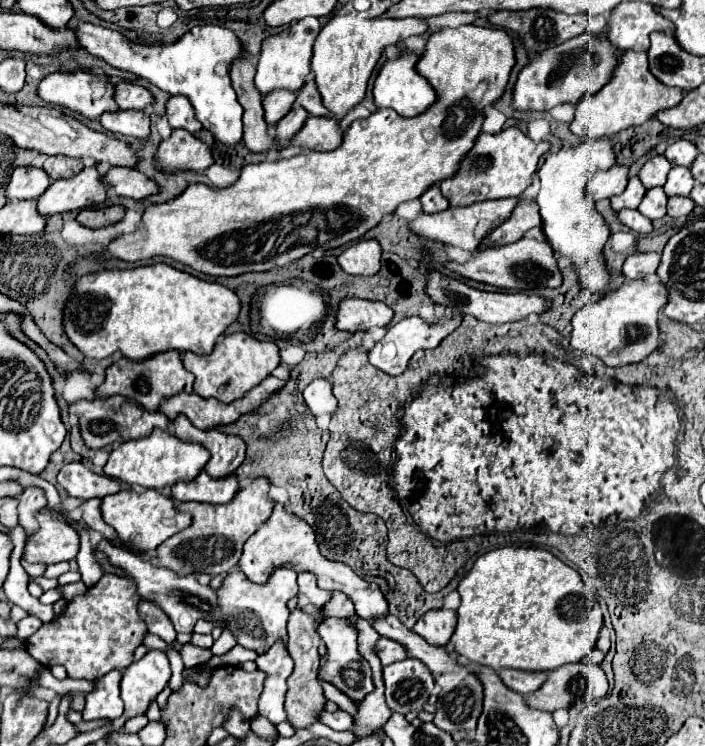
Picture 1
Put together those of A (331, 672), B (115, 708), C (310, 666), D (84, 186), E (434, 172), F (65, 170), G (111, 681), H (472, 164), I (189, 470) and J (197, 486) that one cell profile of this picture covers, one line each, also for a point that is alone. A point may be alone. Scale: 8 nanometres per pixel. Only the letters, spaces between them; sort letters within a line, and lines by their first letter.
A
B G
C
D
E
F
H
I
J

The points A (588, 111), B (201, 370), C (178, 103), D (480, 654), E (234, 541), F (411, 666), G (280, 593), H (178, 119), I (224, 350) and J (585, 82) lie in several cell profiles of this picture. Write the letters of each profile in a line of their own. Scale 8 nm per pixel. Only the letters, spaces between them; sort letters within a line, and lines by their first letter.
A
B I
C H
D
E
F
G
J

